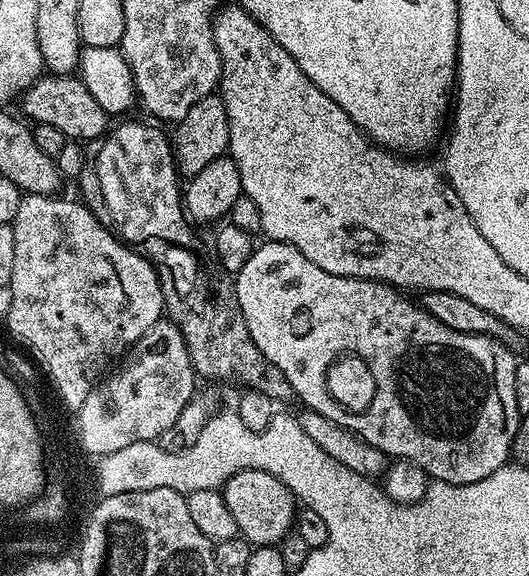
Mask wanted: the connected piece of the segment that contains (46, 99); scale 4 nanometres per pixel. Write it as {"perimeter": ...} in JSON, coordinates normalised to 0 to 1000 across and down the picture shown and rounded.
{"perimeter":[[[83,128],[42,161],[43,174],[47,194],[43,200],[55,210],[102,219],[106,224],[117,226],[117,233],[130,245],[161,247],[159,243],[181,241],[187,245],[206,227],[204,194],[193,191],[193,184],[185,184],[178,163],[170,163],[170,156],[163,156],[149,130]]]}

